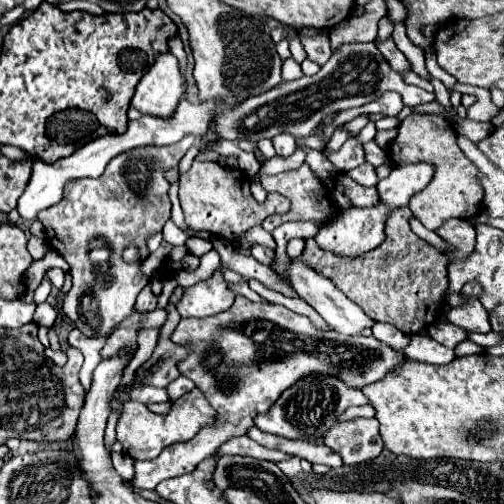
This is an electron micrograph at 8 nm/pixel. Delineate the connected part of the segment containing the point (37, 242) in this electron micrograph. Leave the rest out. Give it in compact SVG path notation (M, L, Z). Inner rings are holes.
M31 236L31 238L29 238L29 252L33 254L33 260L41 260L41 258L45 258L45 254L49 252L49 246L47 246L45 240Z

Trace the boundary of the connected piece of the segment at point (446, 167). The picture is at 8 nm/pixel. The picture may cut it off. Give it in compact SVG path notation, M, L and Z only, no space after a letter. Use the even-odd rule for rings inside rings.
M411 114L399 126L399 136L391 146L389 156L397 167L411 162L431 162L435 166L435 176L427 188L415 194L409 202L411 212L429 228L437 230L449 218L471 220L481 212L483 186L479 186L477 166L463 154L457 146L457 134L449 120L441 114Z

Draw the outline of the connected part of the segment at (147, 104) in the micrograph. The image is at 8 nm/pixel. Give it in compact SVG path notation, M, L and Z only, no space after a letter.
M163 52L155 58L155 64L139 80L131 106L151 116L171 116L183 96L183 76L179 62L171 52Z

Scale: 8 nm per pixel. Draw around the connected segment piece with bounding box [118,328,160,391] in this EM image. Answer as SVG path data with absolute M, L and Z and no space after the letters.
M144 328L140 330L137 338L139 348L123 372L118 388L119 391L132 383L135 371L150 358L157 345L159 333L160 330L157 328Z

